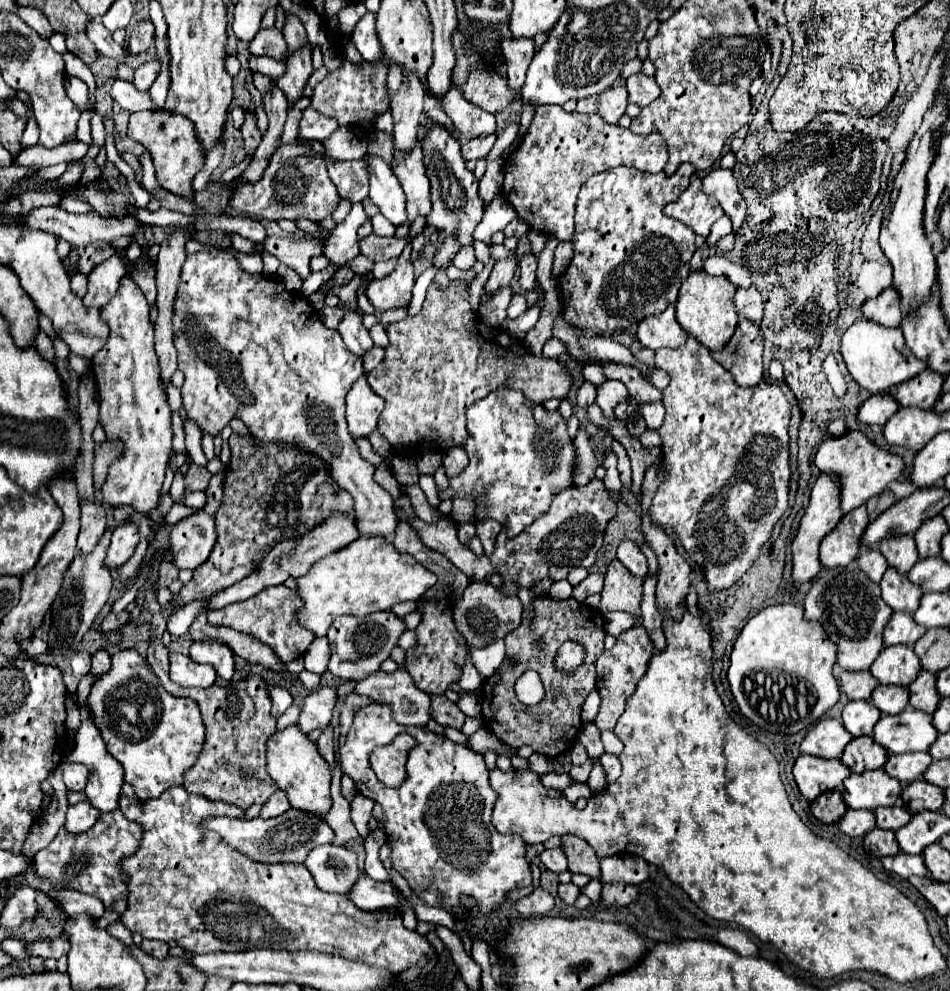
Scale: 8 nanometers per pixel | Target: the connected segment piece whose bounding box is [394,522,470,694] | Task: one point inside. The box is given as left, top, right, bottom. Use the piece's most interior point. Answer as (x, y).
(437, 661)

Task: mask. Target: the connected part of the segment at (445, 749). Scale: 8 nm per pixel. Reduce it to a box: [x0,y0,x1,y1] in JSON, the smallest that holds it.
[340,704,532,916]

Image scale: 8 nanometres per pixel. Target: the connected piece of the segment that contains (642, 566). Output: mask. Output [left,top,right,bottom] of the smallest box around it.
[618,540,648,576]

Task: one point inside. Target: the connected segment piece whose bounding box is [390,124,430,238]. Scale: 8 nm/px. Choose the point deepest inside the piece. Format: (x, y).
(409, 169)

